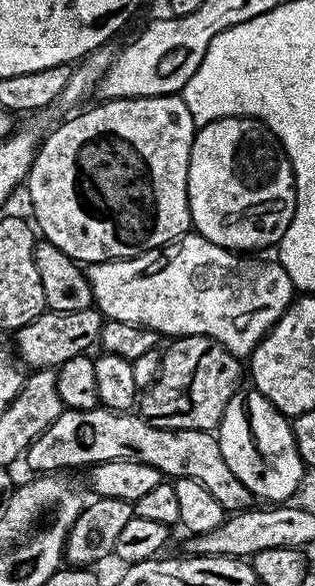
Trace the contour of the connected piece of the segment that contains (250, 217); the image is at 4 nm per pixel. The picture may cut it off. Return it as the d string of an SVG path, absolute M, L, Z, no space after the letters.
M223 117L199 126L190 151L188 168L188 202L192 229L210 243L233 251L264 251L279 246L296 206L296 180L292 164L280 147L280 142L259 121L250 117Z

